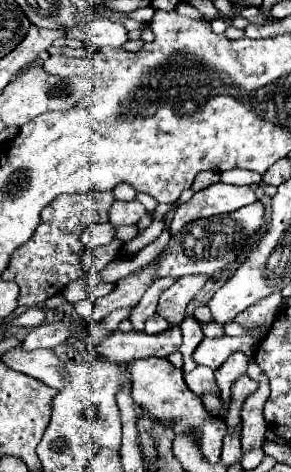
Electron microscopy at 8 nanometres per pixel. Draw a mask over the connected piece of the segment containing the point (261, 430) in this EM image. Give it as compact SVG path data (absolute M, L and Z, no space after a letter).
M253 358L249 360L249 370L247 376L255 382L259 382L259 388L255 392L251 392L241 408L241 420L243 420L243 430L241 430L241 452L249 452L253 448L263 448L263 442L267 440L267 426L263 420L263 406L269 398L269 380L265 378L265 374L259 370L259 366L253 362Z

